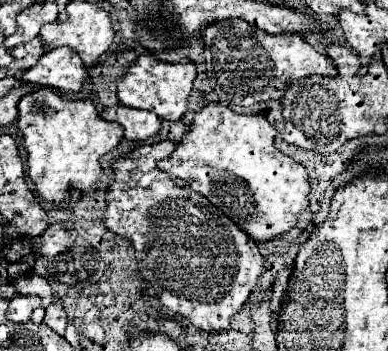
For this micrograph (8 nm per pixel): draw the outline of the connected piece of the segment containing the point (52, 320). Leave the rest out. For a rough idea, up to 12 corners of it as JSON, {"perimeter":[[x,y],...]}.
{"perimeter":[[60,299],[46,307],[44,323],[64,335],[68,325]]}

